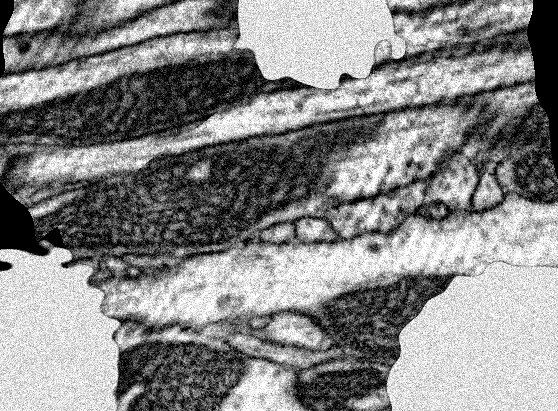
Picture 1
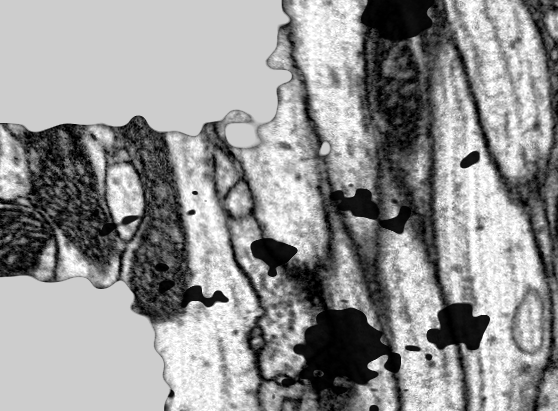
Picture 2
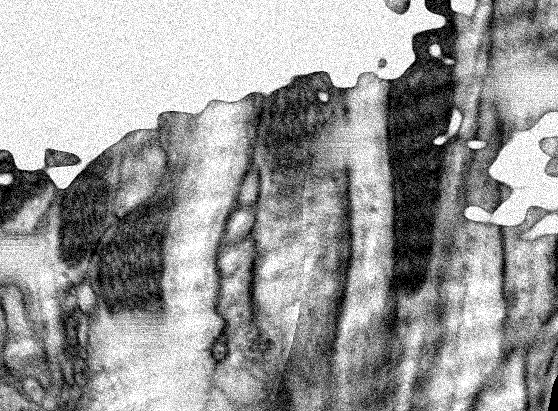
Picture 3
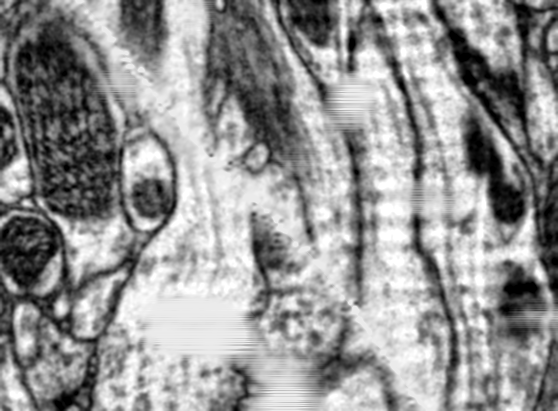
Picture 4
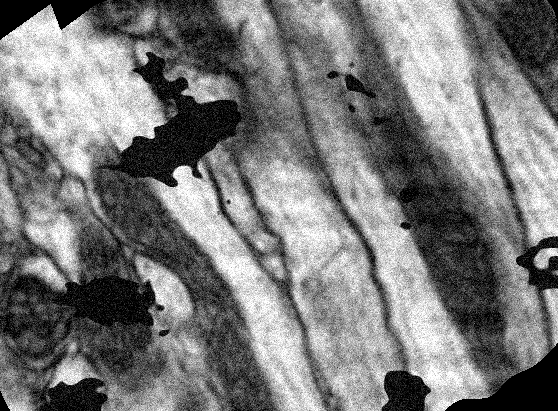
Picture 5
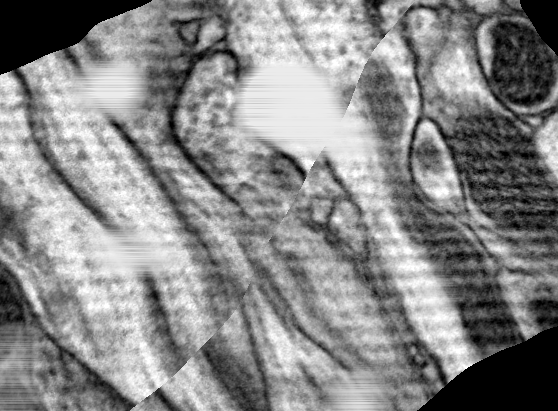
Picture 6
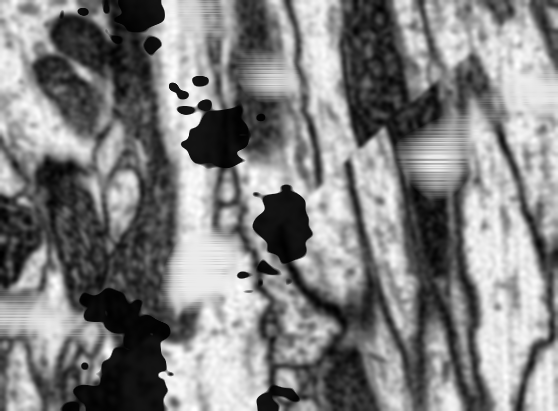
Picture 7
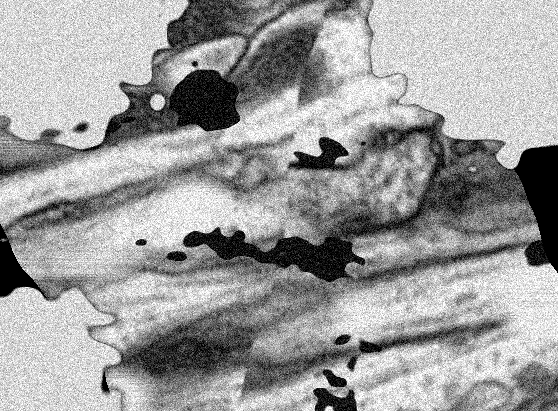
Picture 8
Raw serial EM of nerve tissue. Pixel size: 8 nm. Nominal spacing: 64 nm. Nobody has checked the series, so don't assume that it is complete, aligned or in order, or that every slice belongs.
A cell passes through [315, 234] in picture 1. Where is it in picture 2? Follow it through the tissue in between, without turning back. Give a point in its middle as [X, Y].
[239, 202]

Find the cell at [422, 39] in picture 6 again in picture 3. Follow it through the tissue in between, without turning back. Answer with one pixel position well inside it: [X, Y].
[86, 295]

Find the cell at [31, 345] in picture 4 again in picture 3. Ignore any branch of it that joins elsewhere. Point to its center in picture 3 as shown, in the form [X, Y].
[26, 353]

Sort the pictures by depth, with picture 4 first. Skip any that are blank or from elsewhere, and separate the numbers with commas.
4, 6, 8, 2, 5, 7, 3, 1

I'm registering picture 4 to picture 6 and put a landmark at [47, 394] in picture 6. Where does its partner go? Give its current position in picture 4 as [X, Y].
[550, 126]

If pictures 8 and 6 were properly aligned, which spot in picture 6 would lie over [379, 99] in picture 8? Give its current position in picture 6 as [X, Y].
[278, 59]

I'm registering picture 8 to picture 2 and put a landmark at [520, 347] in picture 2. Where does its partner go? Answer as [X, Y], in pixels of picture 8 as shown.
[496, 383]

